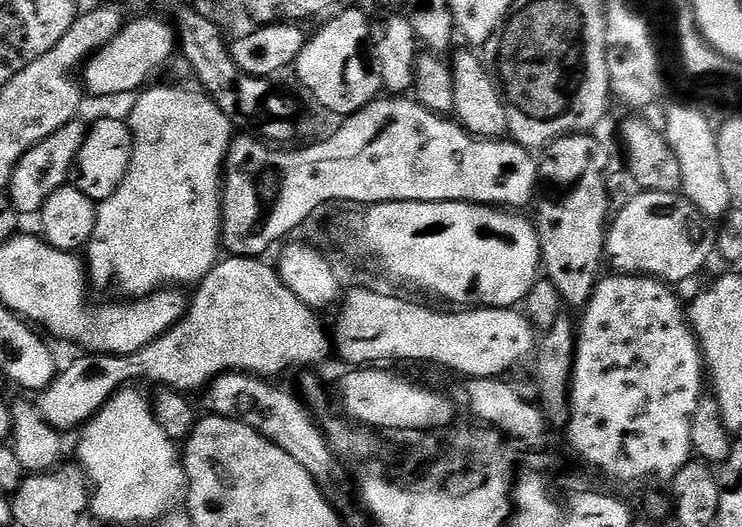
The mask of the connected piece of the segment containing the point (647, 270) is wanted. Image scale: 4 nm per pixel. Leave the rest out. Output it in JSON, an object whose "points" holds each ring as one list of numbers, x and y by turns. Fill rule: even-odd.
{"points":[[645,192,635,193,633,200,628,200,620,208,620,213,613,215,604,242,604,255,607,263,612,263,617,273,626,276,651,276,653,280,663,280,669,286,677,286,683,280,696,276,704,268,704,263,713,258,717,251,717,233,713,225,680,192]]}

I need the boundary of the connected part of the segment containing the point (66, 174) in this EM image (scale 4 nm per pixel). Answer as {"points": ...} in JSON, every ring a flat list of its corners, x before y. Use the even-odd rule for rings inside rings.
{"points":[[80,118,72,120,62,130,50,134,50,138,35,144,18,162,6,192,22,214,39,213,46,198,50,198,50,194,54,194,54,190,63,188,69,183,76,159,82,150,82,142,88,137,89,125,83,124,82,120]]}

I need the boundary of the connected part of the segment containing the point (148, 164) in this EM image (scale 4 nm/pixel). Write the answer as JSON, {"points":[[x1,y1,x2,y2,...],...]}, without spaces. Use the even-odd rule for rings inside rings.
{"points":[[145,87,135,97,130,119,130,170,126,170,122,186,110,198,99,201,94,234,86,245,91,283,108,288,116,280,124,298,139,298,169,286,184,286,180,284,199,285,222,256,222,181,224,161,234,139,232,120,203,91,152,87]]}

